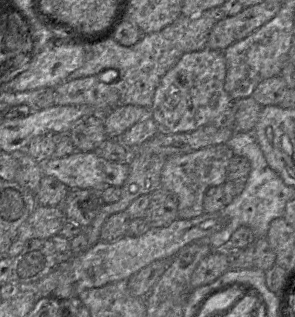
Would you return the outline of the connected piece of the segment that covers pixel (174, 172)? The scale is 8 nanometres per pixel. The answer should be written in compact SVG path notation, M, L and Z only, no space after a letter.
M219 144L167 158L161 173L161 187L177 197L178 218L191 219L204 213L203 200L206 191L211 187L224 185L233 156L233 151L226 144Z

